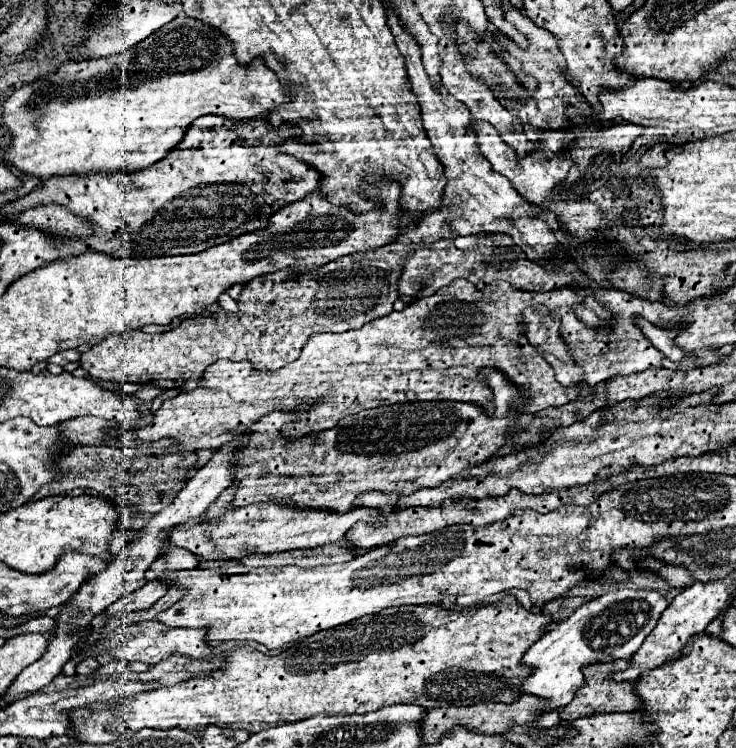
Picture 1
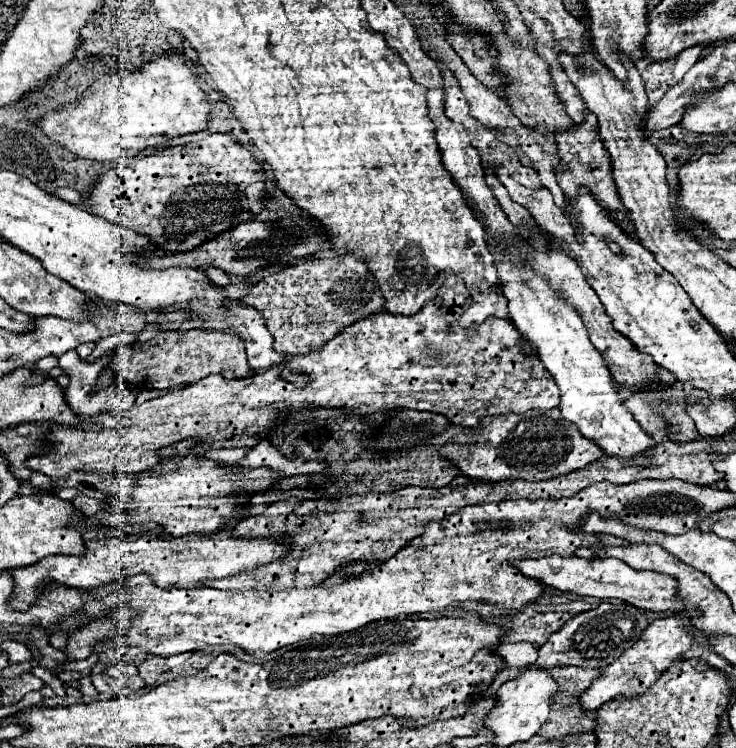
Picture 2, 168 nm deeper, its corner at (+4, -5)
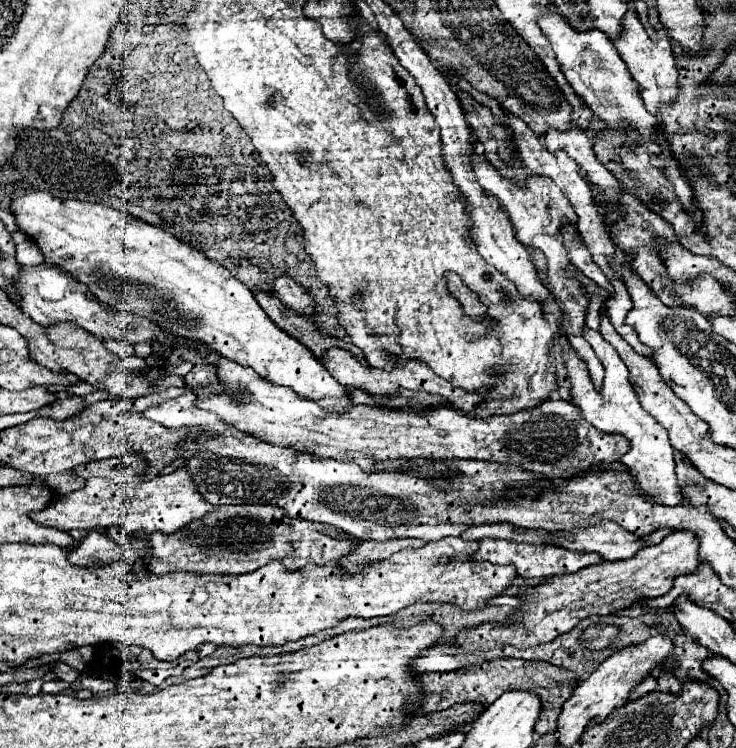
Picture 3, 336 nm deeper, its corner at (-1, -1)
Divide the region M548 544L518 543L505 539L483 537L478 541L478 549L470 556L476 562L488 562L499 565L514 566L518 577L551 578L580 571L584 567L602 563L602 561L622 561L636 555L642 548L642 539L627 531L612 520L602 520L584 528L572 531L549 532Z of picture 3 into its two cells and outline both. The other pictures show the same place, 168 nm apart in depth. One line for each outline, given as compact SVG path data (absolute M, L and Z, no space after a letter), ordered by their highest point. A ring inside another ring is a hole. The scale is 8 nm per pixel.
M602 520L572 531L549 532L548 544L572 551L599 554L604 561L622 561L636 555L642 539L612 520Z
M483 537L483 539L478 541L478 549L470 556L470 559L476 562L488 562L499 565L510 564L514 566L518 577L539 577L539 579L575 573L584 567L590 567L593 564L604 561L599 554L572 551L564 547L555 547L551 544L545 545L545 543L534 545L533 543L518 543L506 541L505 539L489 539L489 537Z

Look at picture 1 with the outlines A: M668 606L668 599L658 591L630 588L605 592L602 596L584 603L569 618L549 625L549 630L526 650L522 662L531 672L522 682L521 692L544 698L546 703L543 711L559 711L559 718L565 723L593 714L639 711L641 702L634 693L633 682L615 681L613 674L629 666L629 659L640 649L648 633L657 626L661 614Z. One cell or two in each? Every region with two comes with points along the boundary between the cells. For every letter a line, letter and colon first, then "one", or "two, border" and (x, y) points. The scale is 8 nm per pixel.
A: two, border (628, 659), (588, 664), (582, 670), (583, 684), (574, 697), (558, 710)

